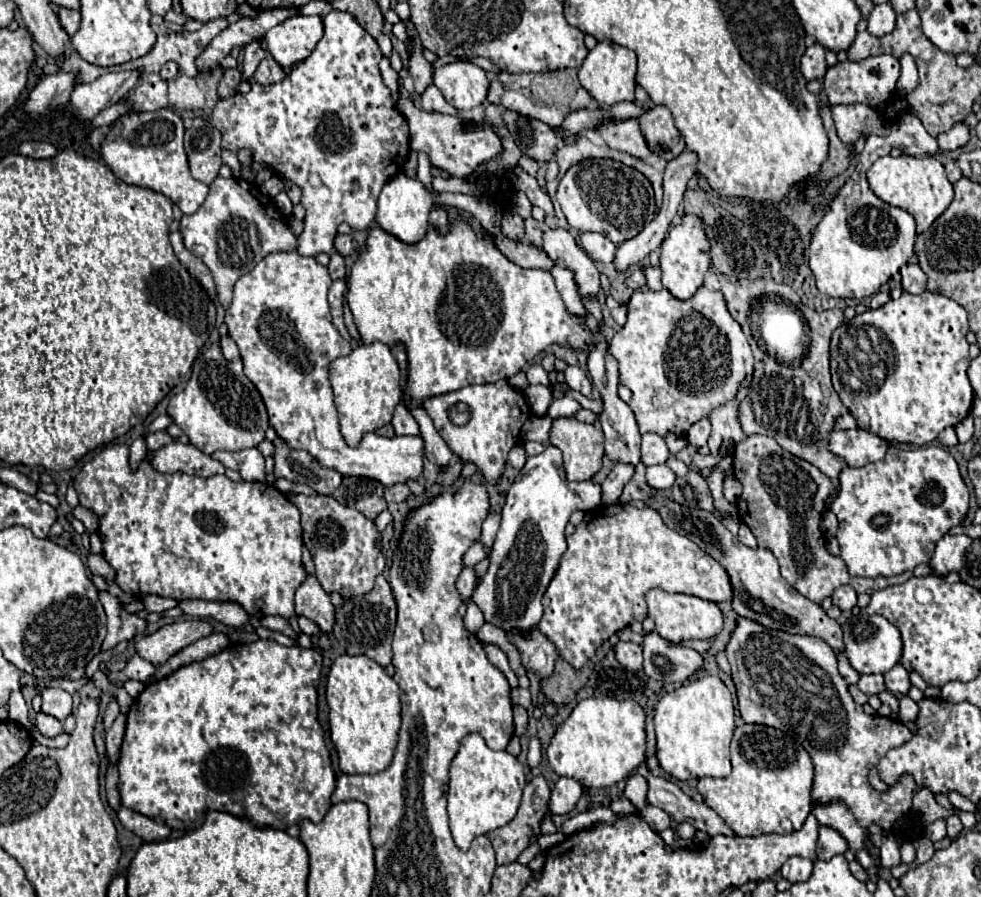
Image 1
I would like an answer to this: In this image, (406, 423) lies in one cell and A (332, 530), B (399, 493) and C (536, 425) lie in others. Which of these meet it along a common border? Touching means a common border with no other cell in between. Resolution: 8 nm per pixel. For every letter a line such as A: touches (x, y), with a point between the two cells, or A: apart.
A: apart
B: apart
C: apart

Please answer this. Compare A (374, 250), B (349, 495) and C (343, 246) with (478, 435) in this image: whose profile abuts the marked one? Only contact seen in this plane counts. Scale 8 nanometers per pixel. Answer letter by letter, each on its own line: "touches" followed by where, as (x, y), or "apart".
A: touches (462, 387)
B: apart
C: apart

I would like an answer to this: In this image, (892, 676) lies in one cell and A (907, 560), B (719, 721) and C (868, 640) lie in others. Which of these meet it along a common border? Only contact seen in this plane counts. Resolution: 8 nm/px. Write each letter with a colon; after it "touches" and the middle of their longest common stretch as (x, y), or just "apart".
A: apart
B: apart
C: touches (892, 667)

